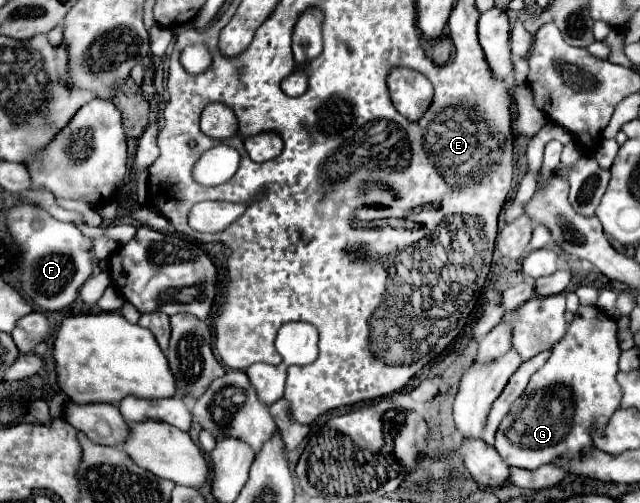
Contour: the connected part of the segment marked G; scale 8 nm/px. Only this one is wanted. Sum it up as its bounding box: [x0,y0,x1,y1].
[495,305,621,469]

